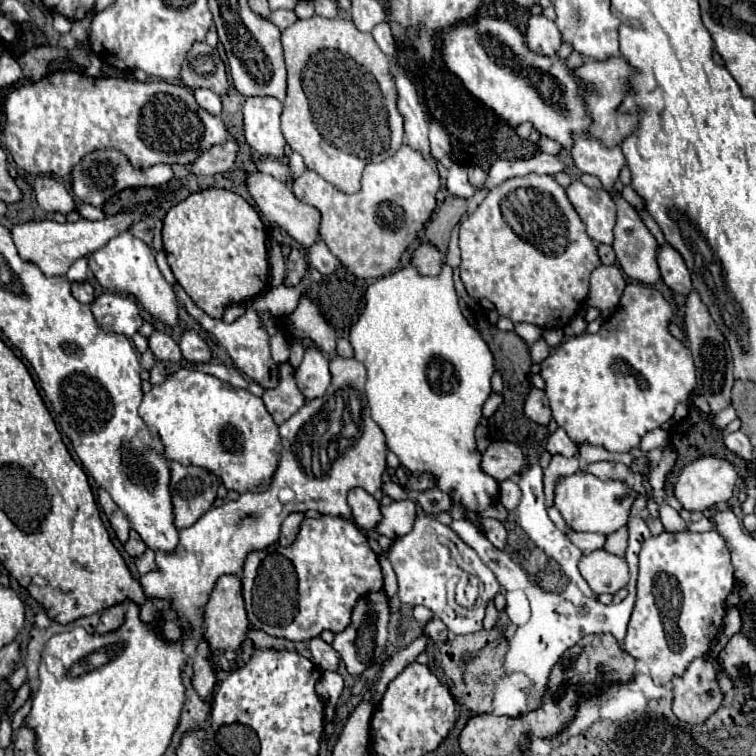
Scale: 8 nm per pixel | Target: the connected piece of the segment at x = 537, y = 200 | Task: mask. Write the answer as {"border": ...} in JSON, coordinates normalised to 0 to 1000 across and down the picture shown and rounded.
{"border":[[[694,230],[694,233],[681,233],[681,235],[673,235],[668,238],[665,243],[649,249],[649,254],[644,257],[644,262],[628,275],[626,283],[615,286],[610,291],[610,302],[607,302],[607,328],[610,328],[610,373],[615,376],[620,392],[626,392],[628,397],[636,397],[636,394],[644,394],[655,402],[657,413],[668,421],[673,421],[679,429],[687,429],[687,426],[700,426],[700,429],[708,429],[718,437],[724,434],[747,434],[763,415],[763,410],[769,407],[771,397],[776,394],[776,373],[779,373],[779,365],[782,360],[795,349],[792,339],[790,339],[790,325],[787,320],[776,312],[774,307],[774,296],[769,294],[766,283],[761,280],[761,275],[755,272],[750,257],[747,257],[747,249],[742,249],[731,233],[726,230]]]}

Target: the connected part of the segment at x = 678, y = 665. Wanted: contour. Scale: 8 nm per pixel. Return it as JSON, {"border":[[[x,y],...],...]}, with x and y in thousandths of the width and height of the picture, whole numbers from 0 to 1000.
{"border":[[[877,704],[851,717],[845,730],[843,799],[837,804],[827,860],[856,881],[866,905],[901,894],[917,870],[938,862],[940,847],[954,833],[959,796],[970,778],[970,749],[959,712],[946,704]]]}

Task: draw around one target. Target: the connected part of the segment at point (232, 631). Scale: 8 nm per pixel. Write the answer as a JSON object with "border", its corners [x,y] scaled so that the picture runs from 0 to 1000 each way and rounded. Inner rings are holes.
{"border":[[[313,759],[292,762],[271,802],[271,833],[269,833],[269,841],[274,844],[282,865],[287,868],[287,884],[303,886],[311,878],[311,868],[316,862],[316,854],[319,854],[327,833],[329,833],[329,820],[327,820],[324,802],[321,802],[319,765]]]}

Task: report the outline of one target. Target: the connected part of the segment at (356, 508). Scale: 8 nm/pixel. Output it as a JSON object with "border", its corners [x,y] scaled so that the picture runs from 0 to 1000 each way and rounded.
{"border":[[[467,646],[462,651],[462,669],[464,669],[470,693],[480,701],[493,701],[504,688],[501,664],[491,653],[485,653],[480,646]]]}

